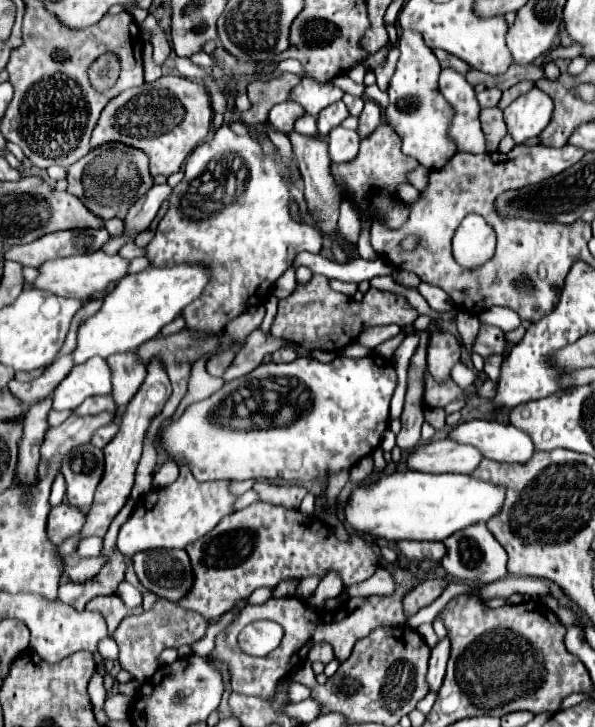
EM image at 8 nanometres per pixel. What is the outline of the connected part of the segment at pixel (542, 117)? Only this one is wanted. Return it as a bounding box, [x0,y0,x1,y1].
[504,88,552,146]

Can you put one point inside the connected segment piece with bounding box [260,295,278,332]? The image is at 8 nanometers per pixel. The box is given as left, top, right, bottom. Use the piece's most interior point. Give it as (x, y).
(271, 307)

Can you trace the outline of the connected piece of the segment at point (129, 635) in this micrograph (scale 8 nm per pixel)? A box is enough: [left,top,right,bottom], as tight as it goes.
[114,598,208,682]

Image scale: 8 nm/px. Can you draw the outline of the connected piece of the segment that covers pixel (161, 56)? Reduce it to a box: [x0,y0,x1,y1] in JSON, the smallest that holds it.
[140,14,172,66]

